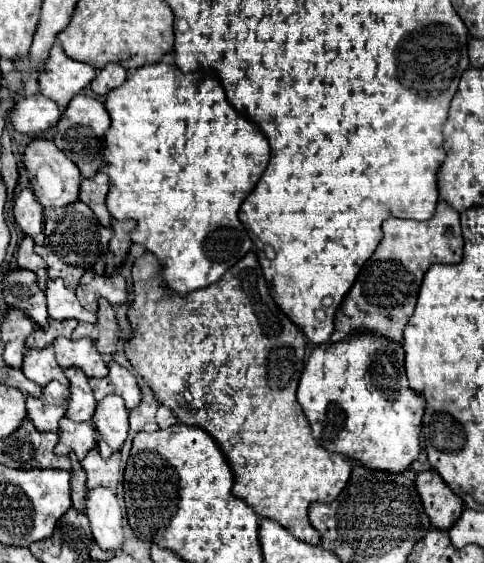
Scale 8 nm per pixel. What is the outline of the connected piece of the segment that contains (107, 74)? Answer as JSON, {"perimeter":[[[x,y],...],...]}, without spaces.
{"perimeter":[[[108,63],[104,69],[98,71],[96,79],[92,81],[92,91],[96,95],[106,95],[108,91],[120,87],[126,81],[126,69],[120,63]]]}

